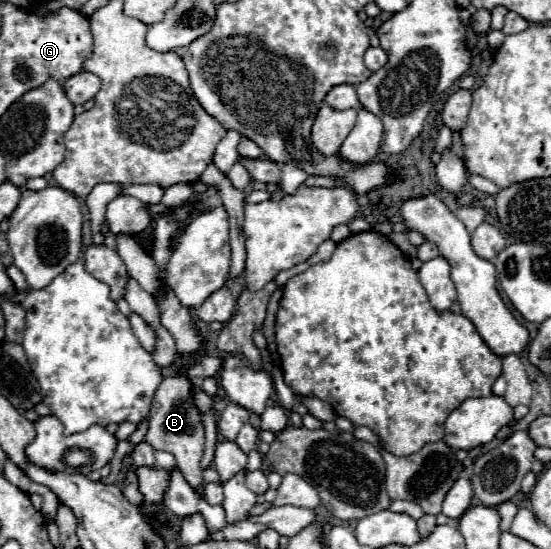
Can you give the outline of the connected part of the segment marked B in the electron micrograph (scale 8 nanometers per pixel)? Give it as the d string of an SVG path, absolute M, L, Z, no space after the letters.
M174 366L162 368L162 382L154 392L150 412L146 416L148 422L148 432L144 440L152 444L154 450L166 450L176 456L178 468L184 476L184 480L196 490L204 492L204 478L200 472L200 460L204 454L204 420L202 412L194 404L194 382L188 378L188 370L176 372Z

